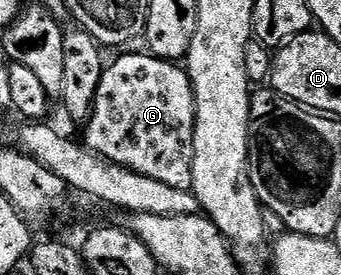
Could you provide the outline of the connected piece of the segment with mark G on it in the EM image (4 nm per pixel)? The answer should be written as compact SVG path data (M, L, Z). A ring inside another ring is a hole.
M133 52L130 56L121 56L117 61L110 63L99 82L99 90L93 99L93 112L90 114L87 123L84 125L85 137L83 143L86 148L96 152L104 160L111 160L114 164L118 164L123 168L130 168L132 172L153 178L155 182L163 182L167 186L175 186L176 188L192 189L193 186L193 119L197 111L195 110L195 102L193 101L193 87L189 81L189 73L180 63L171 60L161 60L158 56L152 54L144 54Z

